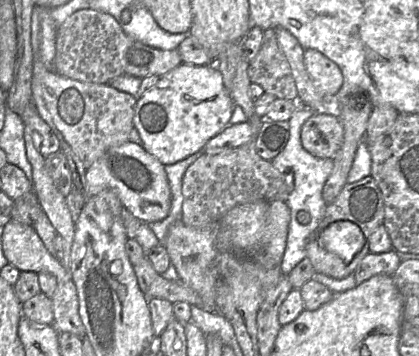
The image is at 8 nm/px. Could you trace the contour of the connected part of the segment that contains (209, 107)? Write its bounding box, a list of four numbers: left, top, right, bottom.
[133,63,235,165]

